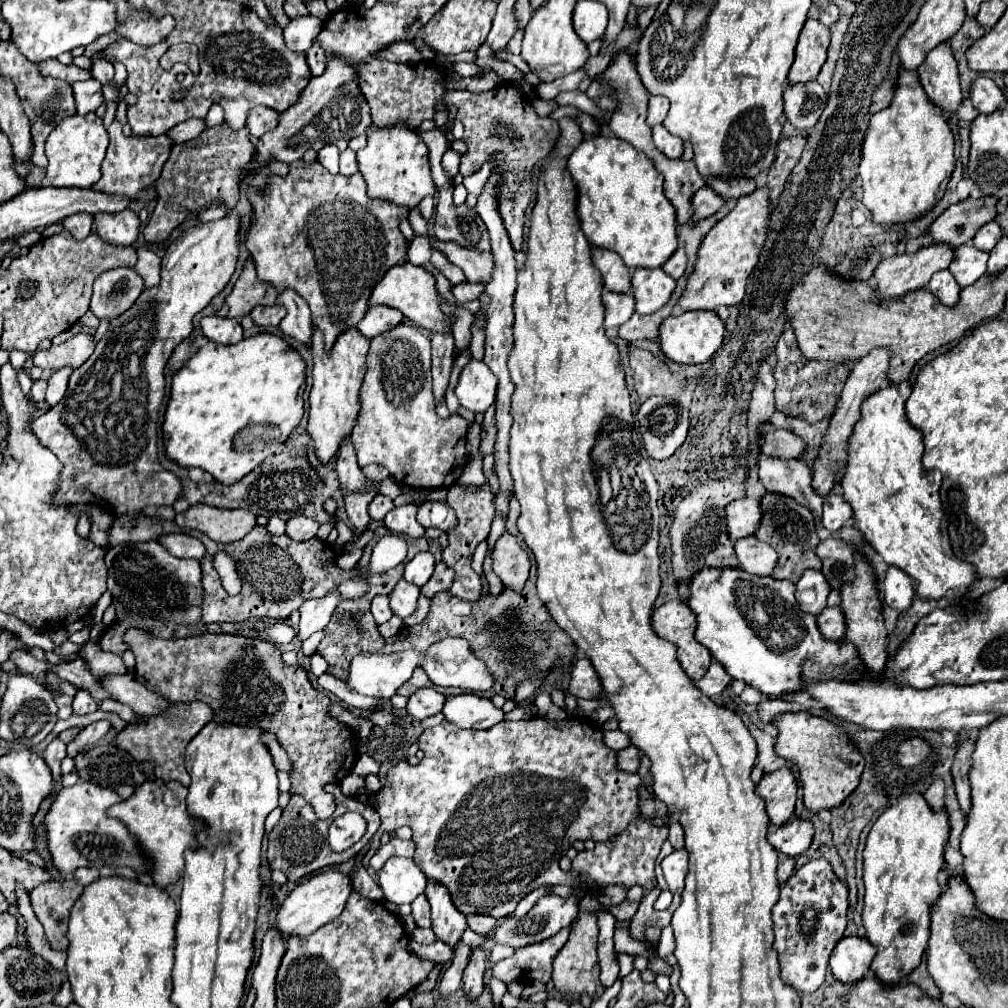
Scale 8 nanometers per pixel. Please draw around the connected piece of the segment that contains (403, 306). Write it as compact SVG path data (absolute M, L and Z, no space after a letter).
M411 262L405 264L395 264L393 268L389 268L389 272L377 282L377 286L373 288L371 296L369 296L369 308L383 304L389 308L397 308L403 312L403 316L407 320L411 320L413 324L433 332L449 332L449 318L441 312L439 308L439 298L437 298L437 288L435 288L435 278L423 268L423 266L413 266Z

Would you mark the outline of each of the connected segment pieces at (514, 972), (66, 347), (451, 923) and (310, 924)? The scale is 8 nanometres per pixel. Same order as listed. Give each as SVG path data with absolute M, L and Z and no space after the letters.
M563 928L553 936L553 940L543 940L541 944L531 944L529 948L519 948L511 958L505 958L493 966L493 976L509 984L513 980L529 984L533 980L549 982L553 972L553 958L567 942L571 928Z
M81 332L59 346L51 346L49 350L33 354L33 362L35 366L51 372L57 372L61 368L75 370L81 364L85 364L85 360L89 360L89 356L93 354L93 348L95 348L95 338L91 334Z
M427 884L427 900L431 904L431 920L433 920L433 932L437 940L445 944L457 946L461 934L467 928L467 918L453 906L449 892L443 886Z
M325 870L325 872L313 874L309 880L301 882L287 896L287 900L283 902L283 906L277 912L275 926L283 932L285 938L289 938L293 934L305 938L305 936L313 934L317 928L321 928L323 924L335 920L343 912L351 890L353 890L353 886L351 886L351 878L347 874L341 874L337 870Z

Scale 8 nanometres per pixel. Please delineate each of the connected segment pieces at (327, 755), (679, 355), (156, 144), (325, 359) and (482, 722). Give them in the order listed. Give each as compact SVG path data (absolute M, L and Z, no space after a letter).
M131 628L125 634L127 644L135 654L135 676L137 680L153 692L163 694L167 700L173 702L205 702L215 710L215 716L229 724L241 726L259 726L265 732L273 732L279 744L287 750L289 760L293 764L291 776L291 794L299 794L313 806L317 818L329 818L335 811L336 805L332 795L326 793L323 784L335 782L339 784L351 770L357 758L357 746L347 726L339 724L327 714L329 696L317 692L303 666L287 666L281 658L281 650L267 640L261 638L247 638L247 636L233 636L233 634L205 634L205 636L187 636L187 638L149 638L145 632Z
M695 310L695 312L683 312L679 316L669 316L663 320L659 328L659 342L663 354L679 364L703 364L713 358L713 354L721 348L725 334L725 324L715 312L707 310Z
M113 120L113 124L107 128L111 144L107 148L107 156L101 164L101 178L99 182L93 184L93 188L109 194L125 194L125 196L135 196L139 190L151 186L169 158L169 150L173 146L173 140L167 134L159 136L125 136L121 132L119 120Z
M315 328L313 342L311 342L311 354L313 354L313 388L309 396L311 412L309 412L309 424L307 434L313 440L315 456L321 464L329 464L337 458L341 444L351 436L351 430L357 424L357 416L361 410L359 404L359 390L361 380L365 378L365 356L369 350L369 340L357 332L357 328L349 328L345 334L341 334L333 346L331 352L325 350L325 342L321 336L321 330Z
M475 694L449 696L443 706L443 714L449 722L473 730L487 730L505 718L501 708L497 708L491 700L479 698Z

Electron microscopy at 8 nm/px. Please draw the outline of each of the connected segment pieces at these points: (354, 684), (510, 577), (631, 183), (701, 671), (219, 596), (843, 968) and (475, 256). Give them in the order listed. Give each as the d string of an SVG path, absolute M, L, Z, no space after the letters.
M417 650L355 656L349 668L347 684L363 696L389 700L395 696L399 686L403 686L413 676L419 658L421 652Z
M505 530L493 550L493 572L507 588L519 592L529 578L529 568L527 552L517 544L515 536Z
M605 136L583 140L569 156L567 170L579 190L577 214L581 228L595 246L593 264L603 274L607 290L627 294L633 276L629 268L659 268L677 250L675 208L663 194L663 176L655 170L653 162L643 152L633 150L629 142Z
M671 600L653 612L653 630L677 644L677 658L681 668L695 682L701 680L711 664L711 654L705 646L695 640L695 616L693 610L683 600Z
M255 526L245 538L237 540L237 542L231 542L231 544L225 544L221 548L221 544L209 540L209 536L201 534L201 532L193 532L193 530L187 530L187 534L199 538L205 546L207 546L207 552L209 554L215 554L217 550L225 550L229 554L233 554L237 558L237 564L239 564L239 572L243 576L243 590L241 594L237 596L229 596L221 584L219 584L219 578L217 578L217 572L209 560L209 556L201 562L201 570L203 570L203 578L201 578L201 584L203 584L203 600L201 600L201 620L211 624L211 622L243 622L243 620L249 620L249 618L259 618L259 620L287 620L289 614L293 610L299 610L299 606L309 600L309 598L315 598L315 596L326 596L327 594L334 592L337 587L343 582L349 580L358 571L367 571L367 564L372 553L372 550L376 543L389 531L385 527L379 527L374 531L372 539L364 547L362 557L357 563L356 571L354 569L345 571L340 569L336 564L336 555L333 548L329 548L325 542L321 542L319 538L311 538L307 542L295 542L291 540L289 536L269 536L267 530L263 526Z
M845 936L835 946L829 966L837 980L841 980L843 984L855 984L867 974L873 956L875 946L867 942L867 938Z
M429 238L429 244L437 250L441 250L449 262L453 262L455 266L459 266L469 282L483 282L487 284L487 280L491 278L493 272L493 256L491 252L477 252L477 250L469 250L463 248L459 244L453 242L441 242L437 238Z

